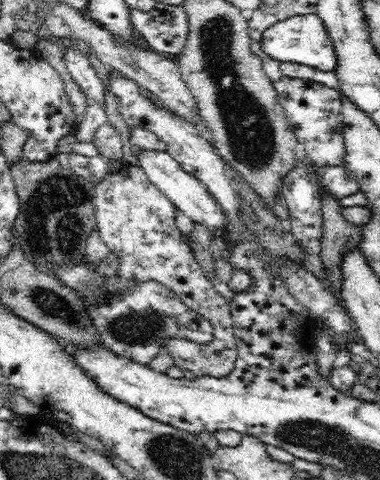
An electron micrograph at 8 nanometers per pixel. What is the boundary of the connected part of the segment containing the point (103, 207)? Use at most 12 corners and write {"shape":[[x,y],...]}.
{"shape":[[139,165],[95,183],[97,231],[125,280],[160,282],[213,325],[170,338],[174,365],[231,374],[229,302]]}

